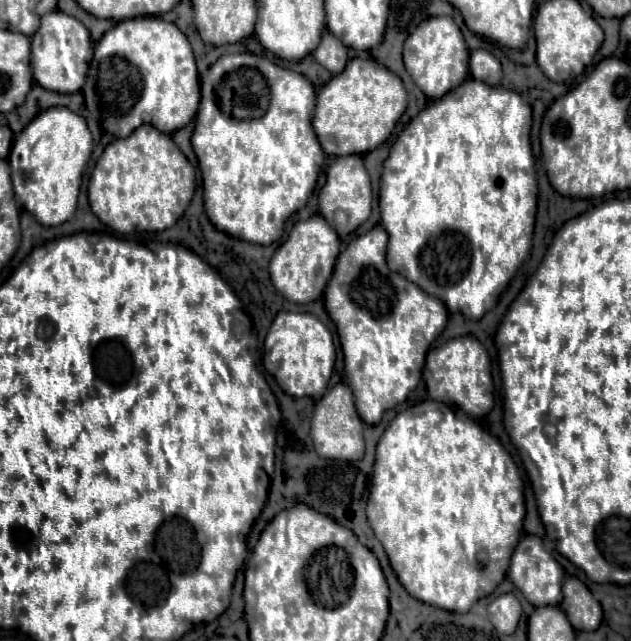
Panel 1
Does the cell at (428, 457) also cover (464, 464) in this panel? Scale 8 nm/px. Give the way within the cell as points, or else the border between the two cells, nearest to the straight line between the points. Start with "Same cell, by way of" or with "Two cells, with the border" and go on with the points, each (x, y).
Same cell, by way of (444, 463), (453, 457)

